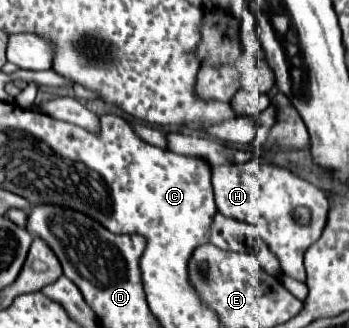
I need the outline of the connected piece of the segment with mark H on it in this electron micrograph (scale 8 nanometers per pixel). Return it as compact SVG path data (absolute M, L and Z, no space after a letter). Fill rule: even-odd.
M251 159L241 165L229 163L213 169L213 191L215 205L221 215L257 225L263 241L279 257L283 273L297 281L305 281L303 255L321 237L327 221L329 203L321 189L283 167L263 165L257 159ZM297 207L307 207L311 211L311 221L307 225L295 221L293 213Z

